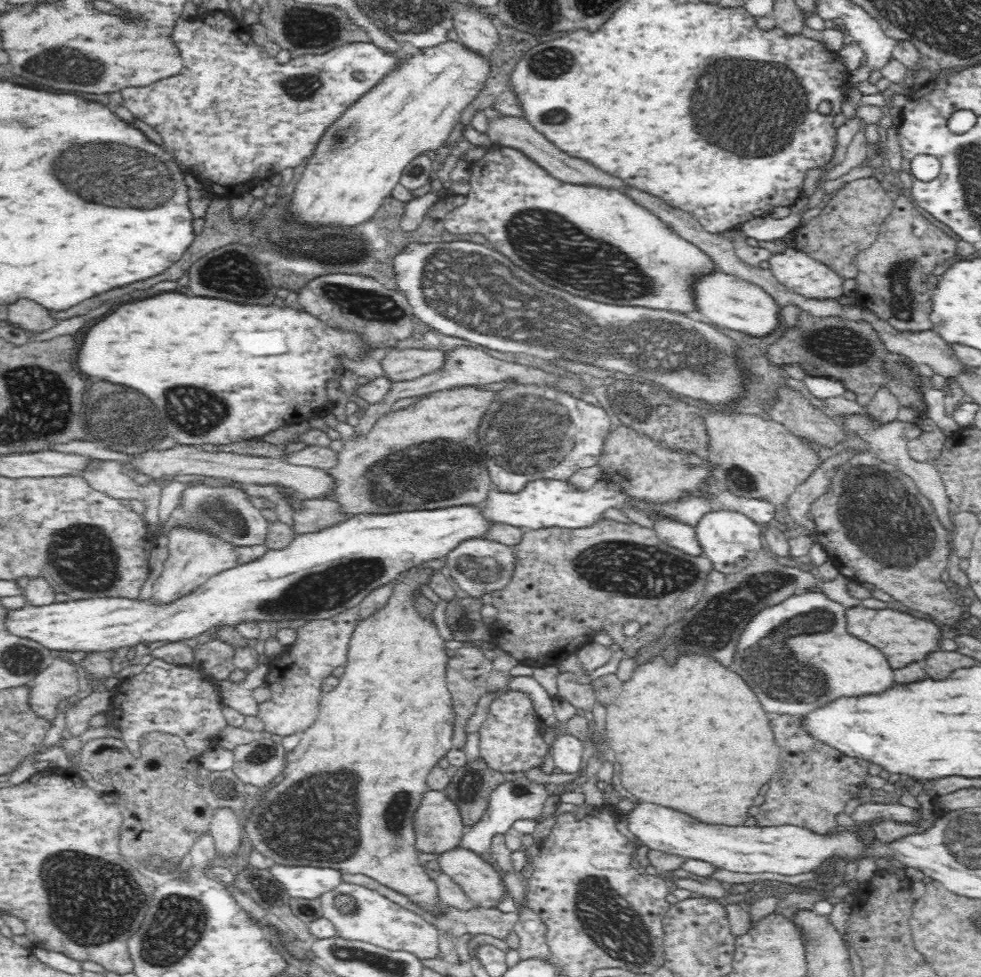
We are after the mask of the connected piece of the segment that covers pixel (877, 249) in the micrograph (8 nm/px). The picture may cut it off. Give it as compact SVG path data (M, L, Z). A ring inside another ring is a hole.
M910 206L893 207L882 223L876 239L855 258L858 281L855 304L866 308L878 320L887 322L903 333L917 333L933 328L930 320L932 298L928 294L928 276L938 264L954 258L956 242L940 228L930 224L918 210Z

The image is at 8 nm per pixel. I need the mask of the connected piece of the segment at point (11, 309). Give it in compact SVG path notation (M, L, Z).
M28 300L8 306L7 323L37 333L42 333L56 326L54 319L48 316L48 310L42 310L38 304L28 302Z

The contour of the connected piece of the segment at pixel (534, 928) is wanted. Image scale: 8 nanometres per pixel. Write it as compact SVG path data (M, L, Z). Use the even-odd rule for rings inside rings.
M527 907L518 912L514 932L518 936L518 956L520 961L538 959L549 961L550 951L545 939L546 927L537 914Z

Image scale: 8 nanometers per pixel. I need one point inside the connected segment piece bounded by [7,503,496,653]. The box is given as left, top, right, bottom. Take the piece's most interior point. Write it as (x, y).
(322, 573)

